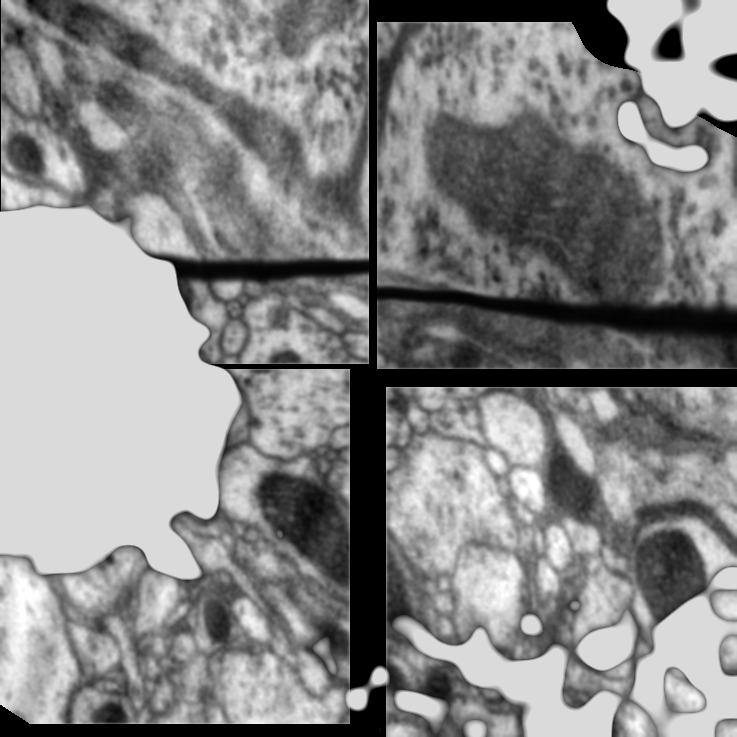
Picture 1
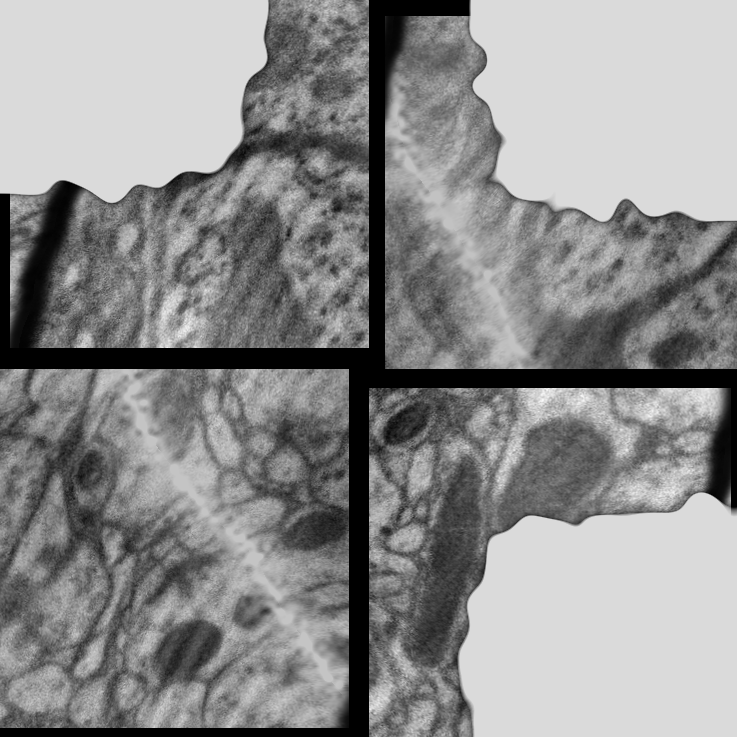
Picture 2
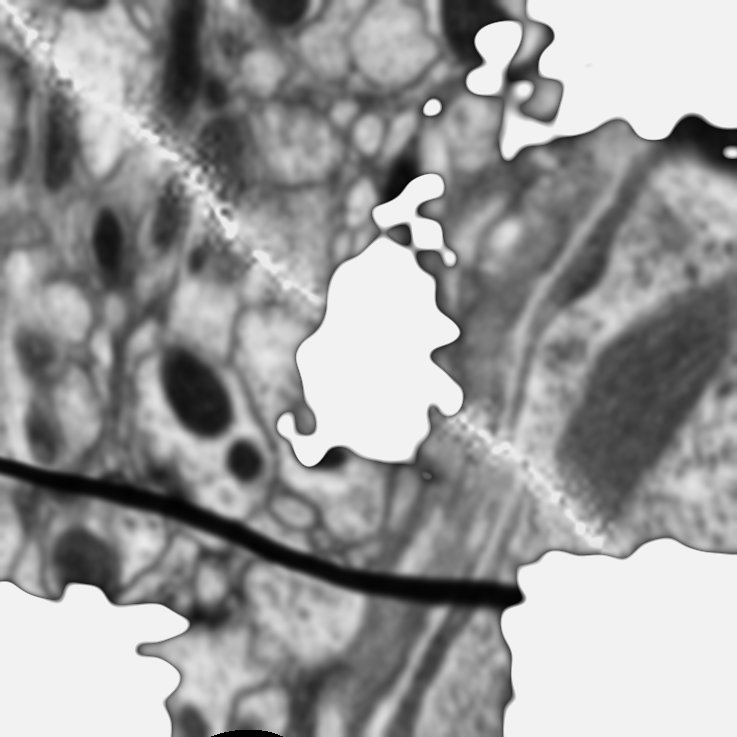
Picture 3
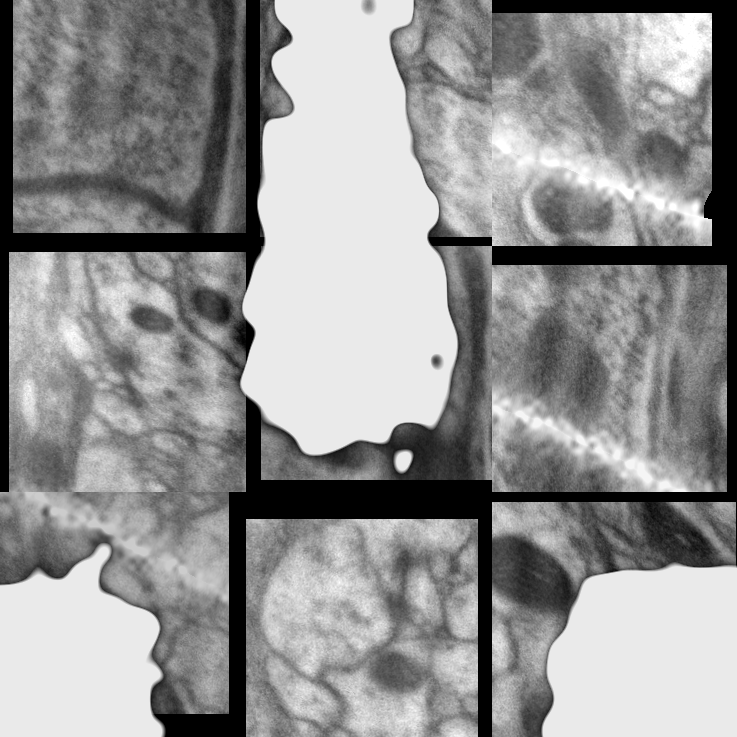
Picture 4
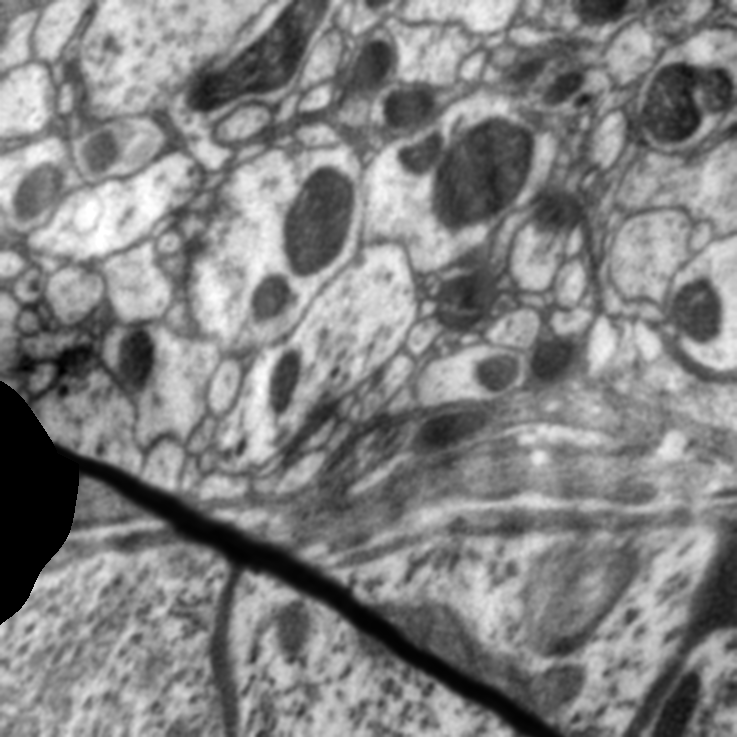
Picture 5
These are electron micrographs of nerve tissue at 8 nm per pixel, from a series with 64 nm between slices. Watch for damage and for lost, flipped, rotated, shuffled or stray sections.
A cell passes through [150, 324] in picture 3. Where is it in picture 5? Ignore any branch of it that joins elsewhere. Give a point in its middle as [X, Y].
[316, 131]

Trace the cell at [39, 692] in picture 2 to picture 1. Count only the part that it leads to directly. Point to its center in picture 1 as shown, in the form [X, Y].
[158, 591]

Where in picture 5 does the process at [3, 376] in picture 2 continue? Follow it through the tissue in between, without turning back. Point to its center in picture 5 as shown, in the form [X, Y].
[58, 21]

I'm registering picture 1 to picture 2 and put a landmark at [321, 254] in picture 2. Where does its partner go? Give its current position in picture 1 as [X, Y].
[486, 78]

